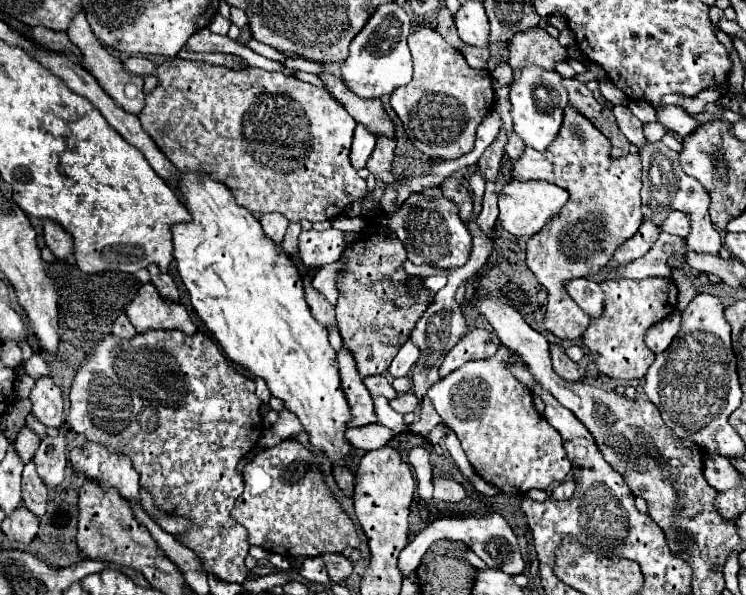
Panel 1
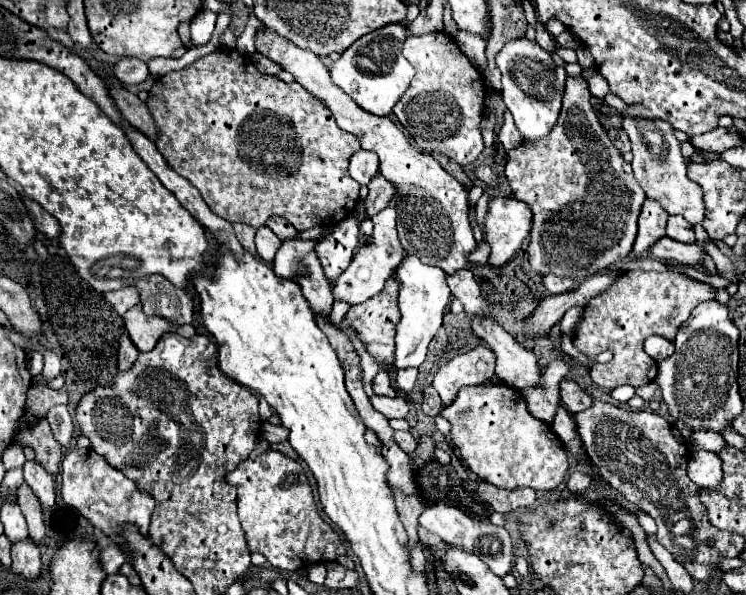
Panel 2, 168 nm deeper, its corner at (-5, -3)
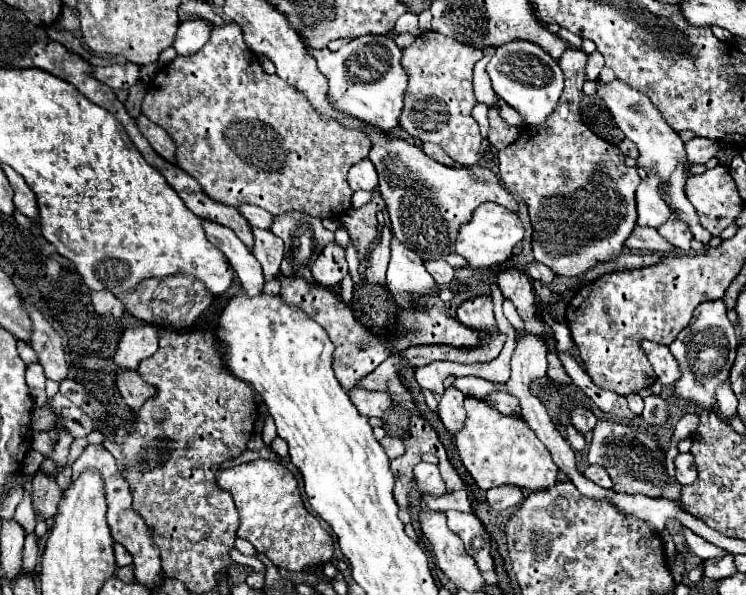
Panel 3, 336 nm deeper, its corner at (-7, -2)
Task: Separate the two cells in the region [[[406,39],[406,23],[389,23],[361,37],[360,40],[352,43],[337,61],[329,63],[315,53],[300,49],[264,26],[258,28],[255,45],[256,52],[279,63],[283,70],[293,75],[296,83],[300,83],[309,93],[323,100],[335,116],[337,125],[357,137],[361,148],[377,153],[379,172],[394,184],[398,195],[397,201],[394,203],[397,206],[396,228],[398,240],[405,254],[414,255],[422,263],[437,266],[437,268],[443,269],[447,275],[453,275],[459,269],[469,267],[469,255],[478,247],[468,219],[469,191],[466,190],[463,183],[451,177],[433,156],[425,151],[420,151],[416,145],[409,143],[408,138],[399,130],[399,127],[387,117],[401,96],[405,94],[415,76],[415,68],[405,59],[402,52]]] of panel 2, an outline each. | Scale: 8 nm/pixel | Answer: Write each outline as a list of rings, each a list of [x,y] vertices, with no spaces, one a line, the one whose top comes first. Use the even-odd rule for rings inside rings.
[[[389,23],[367,33],[352,43],[337,61],[328,63],[331,80],[365,111],[389,116],[415,76],[415,68],[402,52],[406,39],[406,23]]]
[[[264,26],[258,28],[255,45],[256,52],[279,63],[283,70],[293,75],[296,83],[323,100],[335,116],[337,125],[357,137],[361,148],[377,153],[379,172],[394,184],[398,195],[394,203],[397,206],[396,228],[405,254],[414,255],[426,265],[437,266],[447,275],[468,268],[469,255],[478,245],[468,219],[470,203],[466,186],[451,177],[433,156],[409,143],[389,117],[373,115],[359,107],[343,89],[333,83],[325,59],[300,49]]]

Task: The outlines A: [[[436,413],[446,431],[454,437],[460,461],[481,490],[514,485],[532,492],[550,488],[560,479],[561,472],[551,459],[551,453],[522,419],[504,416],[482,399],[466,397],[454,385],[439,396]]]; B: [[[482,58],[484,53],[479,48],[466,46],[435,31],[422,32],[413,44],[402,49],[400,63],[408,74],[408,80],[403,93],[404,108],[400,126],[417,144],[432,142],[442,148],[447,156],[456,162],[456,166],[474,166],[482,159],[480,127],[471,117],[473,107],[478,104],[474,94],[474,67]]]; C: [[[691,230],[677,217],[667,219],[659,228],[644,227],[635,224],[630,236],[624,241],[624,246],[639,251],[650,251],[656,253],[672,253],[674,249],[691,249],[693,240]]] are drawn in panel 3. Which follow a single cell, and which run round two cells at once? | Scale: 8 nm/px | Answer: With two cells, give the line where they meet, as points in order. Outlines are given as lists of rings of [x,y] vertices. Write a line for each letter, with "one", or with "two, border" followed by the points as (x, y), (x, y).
A: two, border (466, 397), (463, 401), (465, 421), (463, 427), (454, 437)
B: one
C: two, border (656, 228), (656, 231), (674, 248)

